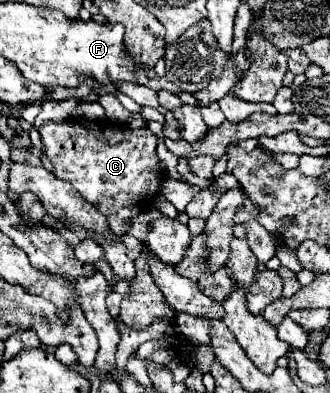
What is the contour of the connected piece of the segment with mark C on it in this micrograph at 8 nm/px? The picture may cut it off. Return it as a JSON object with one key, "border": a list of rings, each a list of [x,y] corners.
{"border":[[[75,121],[75,123],[45,123],[41,129],[41,141],[45,147],[47,157],[53,163],[53,175],[57,179],[69,181],[83,199],[87,199],[91,205],[99,209],[107,217],[109,231],[113,235],[127,235],[133,217],[137,217],[143,209],[145,199],[151,197],[149,185],[153,177],[163,179],[163,171],[159,165],[159,159],[155,155],[157,137],[145,127],[145,129],[129,129],[129,127],[115,127],[115,125],[97,125],[91,123],[91,127]]]}

